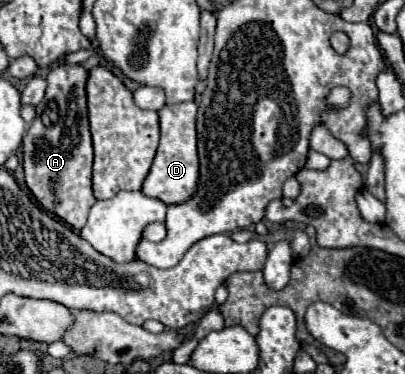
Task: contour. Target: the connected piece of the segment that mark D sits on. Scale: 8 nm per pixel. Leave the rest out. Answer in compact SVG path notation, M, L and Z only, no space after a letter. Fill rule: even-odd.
M183 102L173 106L163 106L159 110L161 122L161 142L157 148L157 156L149 170L149 176L143 182L141 192L161 200L167 206L183 204L195 196L199 186L199 156L197 156L197 130L195 130L197 104Z

